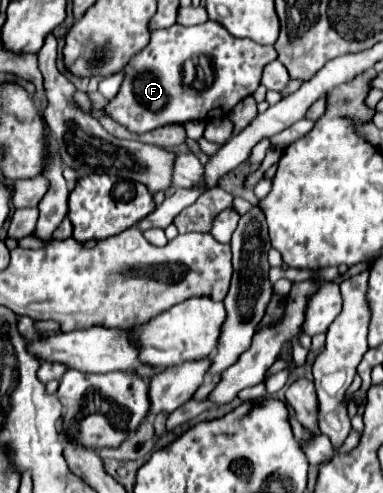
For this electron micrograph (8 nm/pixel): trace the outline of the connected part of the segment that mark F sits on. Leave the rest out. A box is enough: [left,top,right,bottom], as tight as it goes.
[106,20,276,134]

